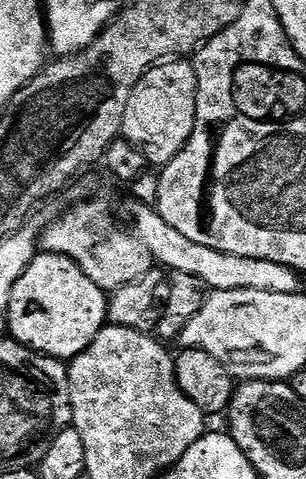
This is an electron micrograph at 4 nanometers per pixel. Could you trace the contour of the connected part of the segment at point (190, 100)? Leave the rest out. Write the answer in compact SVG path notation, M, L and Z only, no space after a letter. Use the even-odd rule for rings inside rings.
M172 58L156 64L143 75L137 86L133 86L123 119L122 139L134 144L135 149L147 159L148 165L166 166L173 162L195 133L198 89L194 63Z

